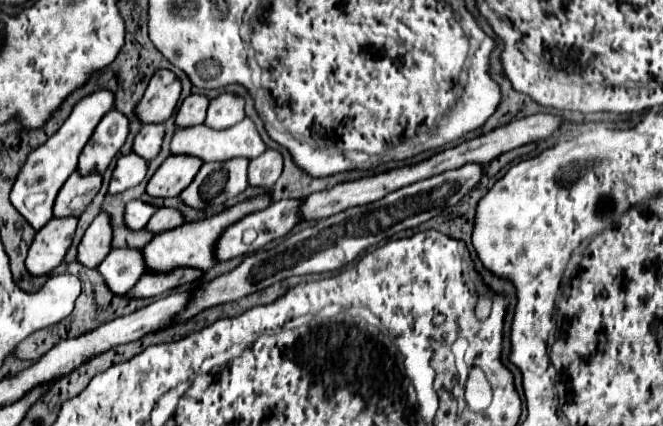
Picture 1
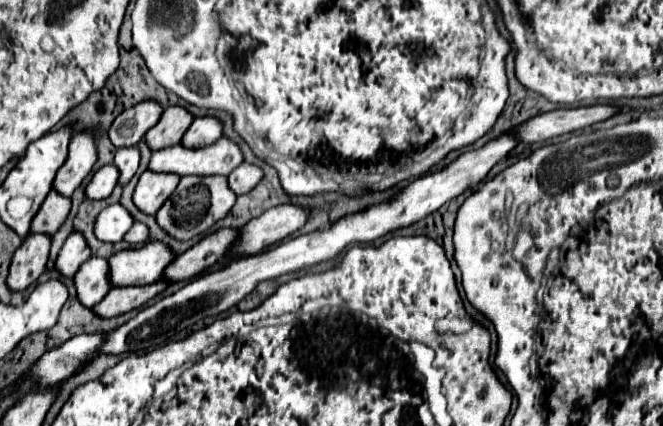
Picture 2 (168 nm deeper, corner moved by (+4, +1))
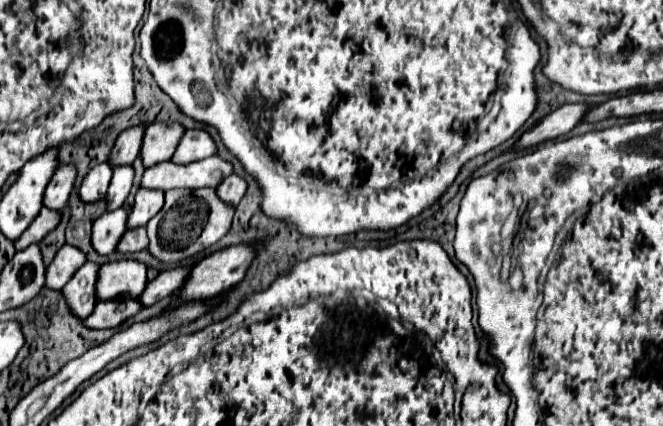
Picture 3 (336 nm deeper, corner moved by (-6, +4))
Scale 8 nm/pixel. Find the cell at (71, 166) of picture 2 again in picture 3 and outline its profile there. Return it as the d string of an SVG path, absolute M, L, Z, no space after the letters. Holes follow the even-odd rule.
M64 163L56 169L52 181L46 187L44 193L44 205L50 209L64 209L68 205L68 197L74 189L74 181L76 181L76 165L74 163Z

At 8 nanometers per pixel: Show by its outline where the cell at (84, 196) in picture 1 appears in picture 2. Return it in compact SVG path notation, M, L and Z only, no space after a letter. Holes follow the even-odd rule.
M50 192L32 220L30 234L54 234L54 232L58 232L58 228L66 220L68 212L70 212L70 198L62 198L60 194Z

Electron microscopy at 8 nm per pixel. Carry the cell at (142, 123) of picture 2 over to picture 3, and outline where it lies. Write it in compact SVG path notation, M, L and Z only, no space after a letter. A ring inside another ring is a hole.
M140 123L140 125L134 125L134 127L128 127L124 129L116 143L114 143L114 149L110 153L110 165L124 165L124 163L132 163L138 153L140 153L140 141L144 137L144 131L146 131L146 123Z

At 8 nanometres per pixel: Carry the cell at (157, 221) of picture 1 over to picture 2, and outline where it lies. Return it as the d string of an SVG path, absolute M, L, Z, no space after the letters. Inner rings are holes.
M136 222L136 224L126 232L124 240L126 240L128 244L142 244L142 242L148 240L148 228L146 228L144 224Z

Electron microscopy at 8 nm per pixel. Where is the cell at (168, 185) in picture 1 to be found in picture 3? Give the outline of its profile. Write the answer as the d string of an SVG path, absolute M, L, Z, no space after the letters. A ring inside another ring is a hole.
M138 191L134 207L128 215L128 229L146 225L164 205L164 191Z

